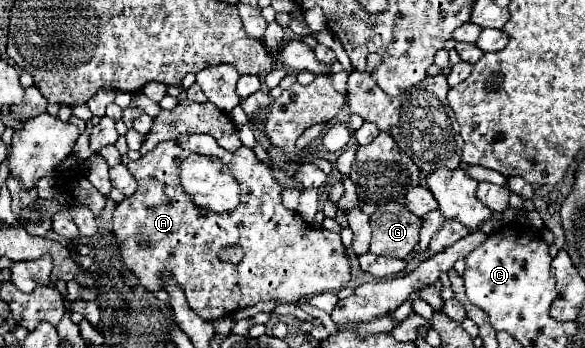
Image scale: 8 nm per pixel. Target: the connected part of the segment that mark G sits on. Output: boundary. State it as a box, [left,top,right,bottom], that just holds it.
[371,203,423,259]

